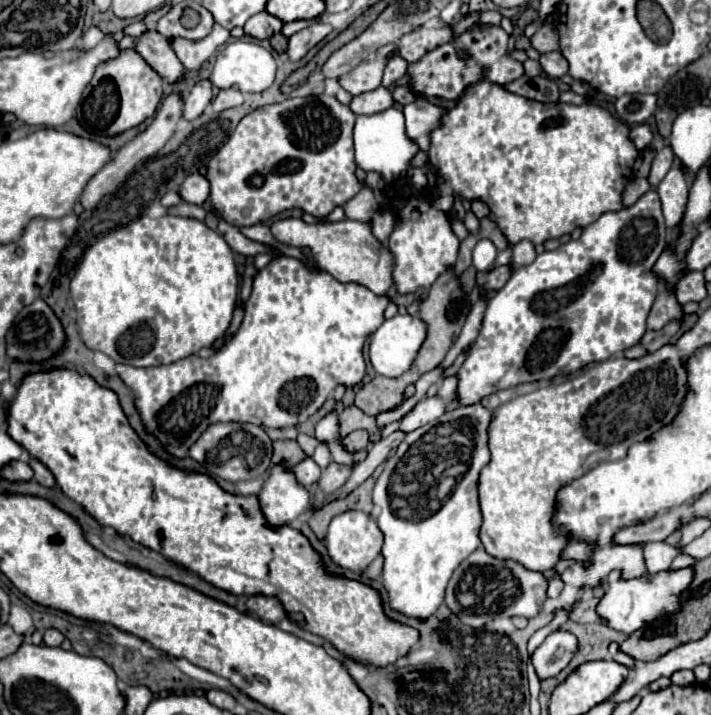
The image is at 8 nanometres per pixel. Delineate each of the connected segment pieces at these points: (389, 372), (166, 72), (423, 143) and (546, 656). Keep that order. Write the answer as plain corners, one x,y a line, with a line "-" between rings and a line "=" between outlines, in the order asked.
397,314
397,316
385,320
379,326
379,330
373,334
373,338
369,342
369,360
379,374
397,378
413,366
413,360
417,358
417,352
419,352
421,344
425,342
425,338
427,338
427,324
419,316
=
149,28
135,44
135,50
143,56
143,60
165,80
177,82
181,80
185,68
179,62
171,38
159,34
155,28
=
419,98
419,100
411,102
411,104
407,104
403,108
403,114
405,114
407,134
409,134
409,138
413,138
419,144
421,156
423,156
429,150
429,146
431,146
429,134
435,128
443,126
441,118
447,114
447,110
437,106
437,104
427,102
425,98
=
567,630
551,632
545,642
539,646
539,652
533,652
531,664
537,672
539,680
555,678
575,656
579,650
577,636

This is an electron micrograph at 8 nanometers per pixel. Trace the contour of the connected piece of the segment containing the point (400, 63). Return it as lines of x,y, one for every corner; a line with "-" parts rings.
401,56
389,60
385,66
385,74
383,74
383,86
391,90
395,86
395,82
407,74
407,66
409,64

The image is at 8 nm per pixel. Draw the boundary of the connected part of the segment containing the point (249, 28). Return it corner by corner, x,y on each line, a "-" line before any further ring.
259,12
245,22
245,34
257,40
265,40
271,38
275,32
281,32
281,26
283,22
279,18
271,16
269,12

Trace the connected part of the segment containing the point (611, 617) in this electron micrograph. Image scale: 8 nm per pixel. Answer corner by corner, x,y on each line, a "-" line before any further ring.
687,566
681,570
661,570
657,574
645,572
643,576
629,578
629,580
621,578
621,572
613,570
607,576
605,594
601,596
595,610
597,610
599,618
607,620
609,628
623,632
623,634
633,634
635,630
643,628
645,624
651,624
669,614
681,612
681,594
685,590
689,590
693,576
695,576
693,566

